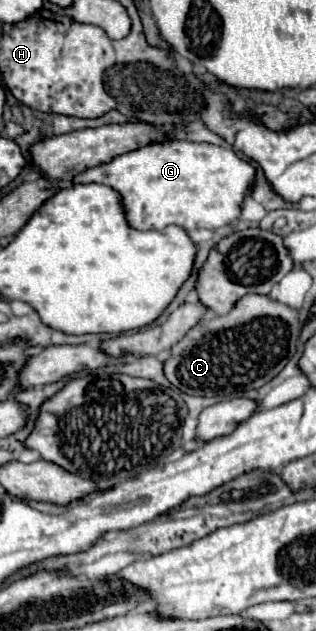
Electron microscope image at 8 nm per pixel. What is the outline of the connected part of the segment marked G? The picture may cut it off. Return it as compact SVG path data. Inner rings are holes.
M168 140L152 142L120 154L112 162L80 172L74 182L98 182L120 194L128 224L136 230L162 230L176 224L184 230L218 230L240 216L240 204L250 194L256 170L238 158L232 148Z

